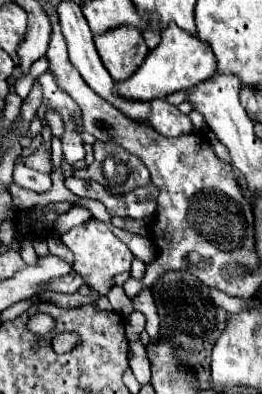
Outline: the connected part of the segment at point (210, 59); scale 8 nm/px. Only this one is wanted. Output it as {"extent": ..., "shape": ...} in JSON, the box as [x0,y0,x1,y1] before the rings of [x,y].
{"extent":[114,27,216,101],"shape":[[[166,27],[162,33],[160,45],[148,53],[144,63],[138,67],[138,71],[128,77],[126,81],[114,83],[114,93],[128,99],[128,101],[152,101],[152,99],[164,99],[172,93],[184,91],[192,87],[194,83],[200,83],[202,79],[208,79],[216,73],[216,57],[208,43],[202,43],[198,37],[192,37],[190,33],[174,27]]]}

